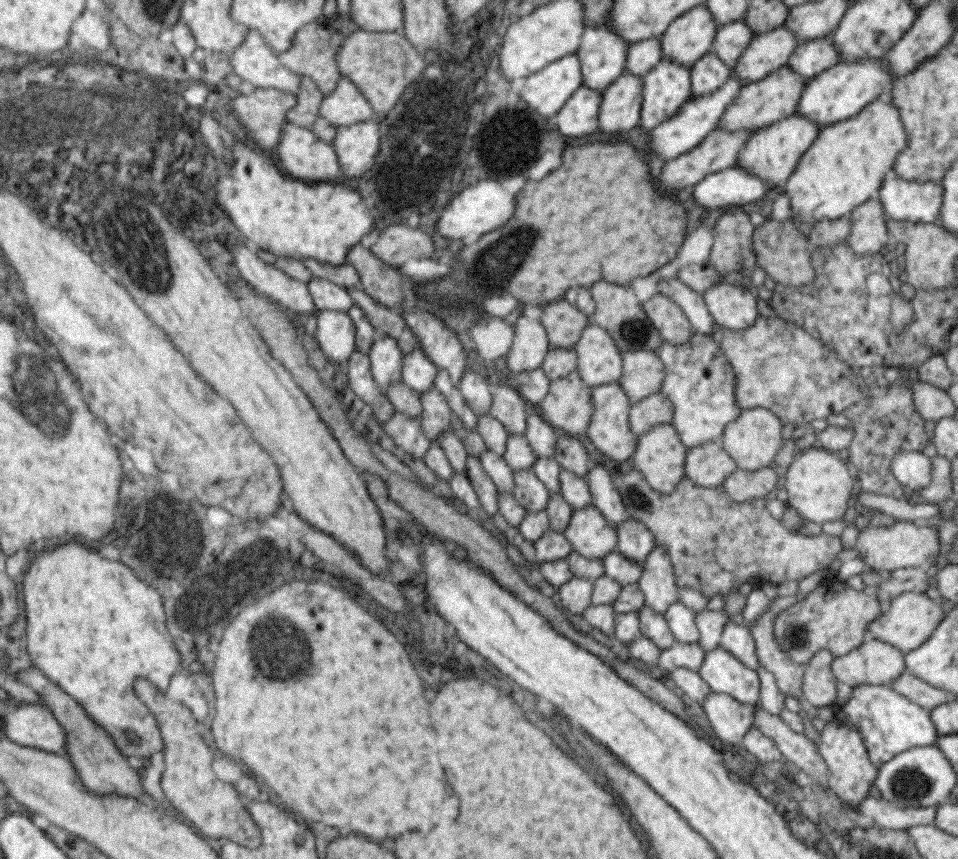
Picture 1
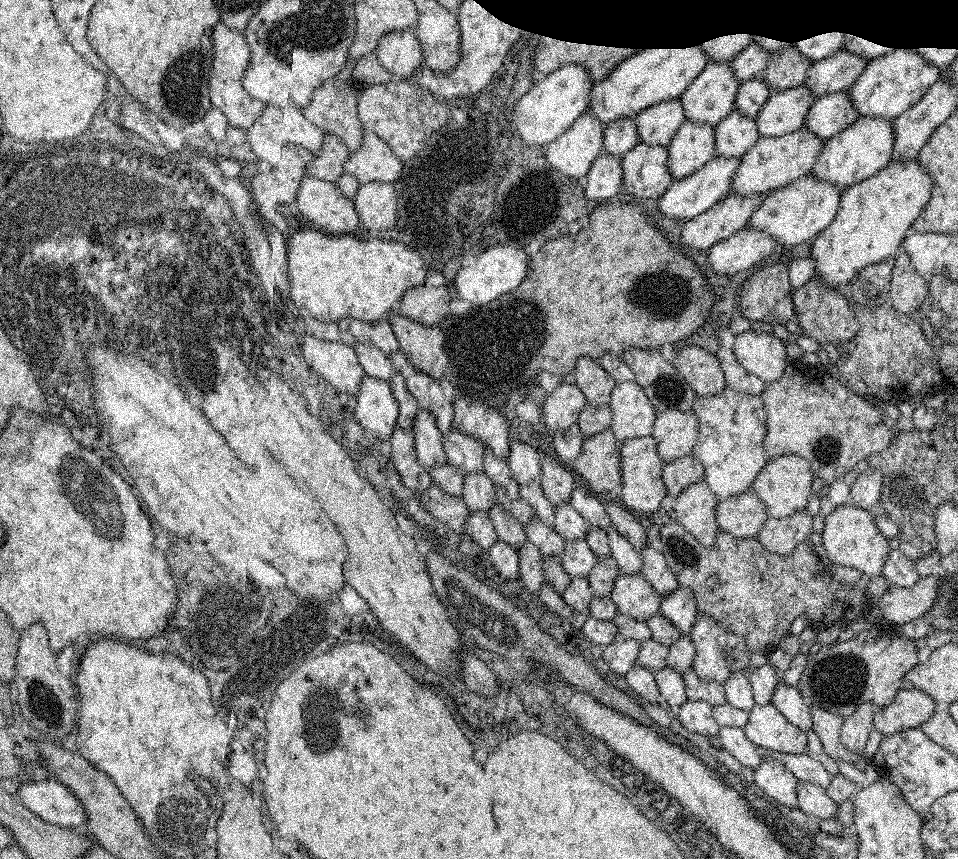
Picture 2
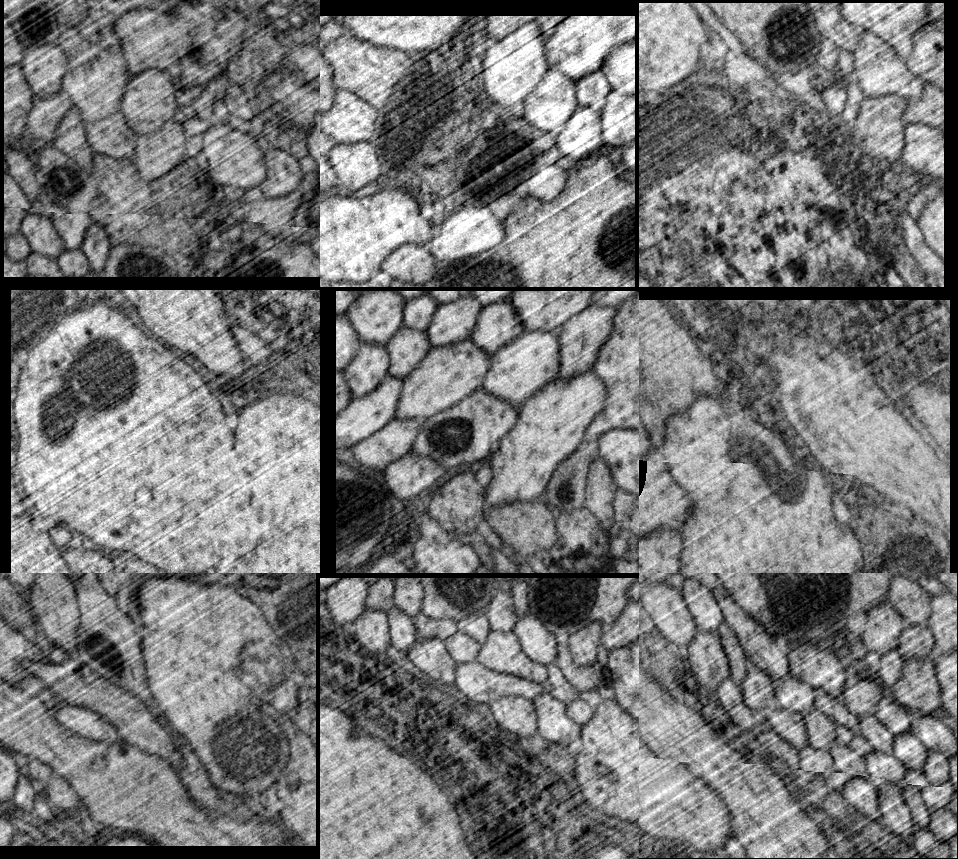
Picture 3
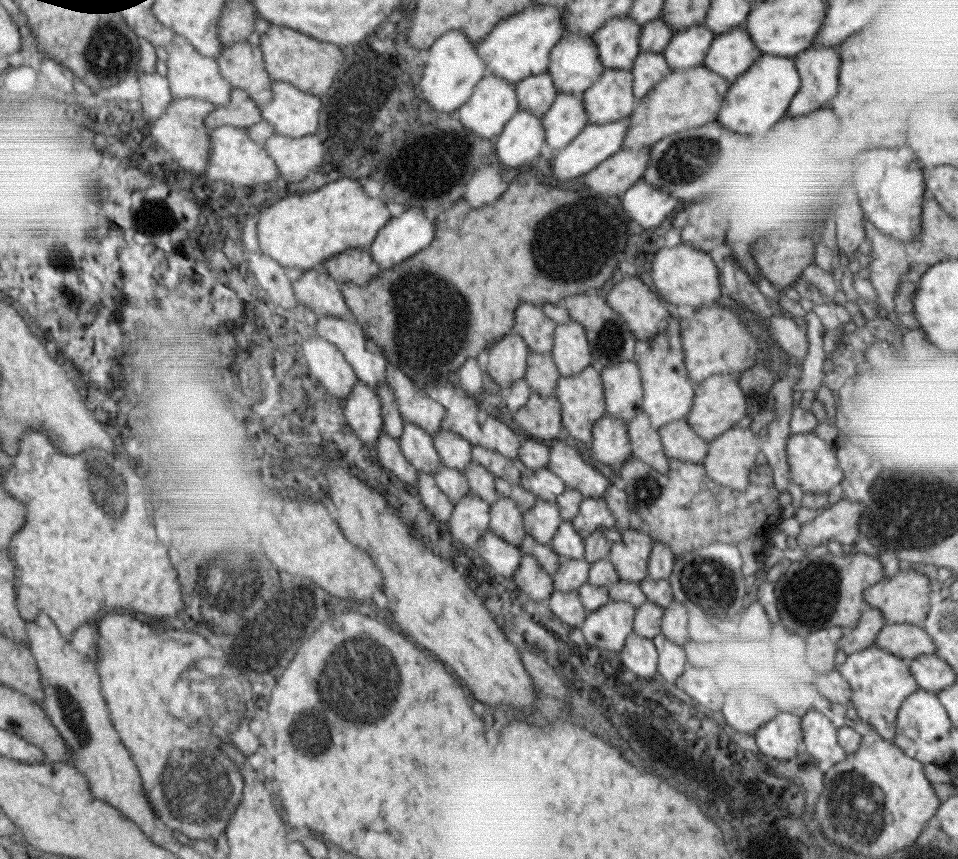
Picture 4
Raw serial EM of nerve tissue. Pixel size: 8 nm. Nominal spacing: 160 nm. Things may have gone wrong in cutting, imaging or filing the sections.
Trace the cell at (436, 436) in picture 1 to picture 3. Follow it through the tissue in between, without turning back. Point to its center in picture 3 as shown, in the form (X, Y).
(820, 729)

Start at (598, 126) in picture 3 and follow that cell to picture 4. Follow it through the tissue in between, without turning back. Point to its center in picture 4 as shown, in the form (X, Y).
(518, 145)

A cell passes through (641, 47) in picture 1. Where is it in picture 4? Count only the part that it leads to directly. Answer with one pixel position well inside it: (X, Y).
(575, 66)

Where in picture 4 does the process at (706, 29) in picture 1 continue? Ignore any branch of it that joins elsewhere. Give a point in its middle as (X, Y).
(618, 41)

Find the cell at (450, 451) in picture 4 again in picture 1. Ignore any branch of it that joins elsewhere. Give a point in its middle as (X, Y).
(418, 371)

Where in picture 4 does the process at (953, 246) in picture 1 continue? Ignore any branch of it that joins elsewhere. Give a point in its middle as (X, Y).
(893, 262)

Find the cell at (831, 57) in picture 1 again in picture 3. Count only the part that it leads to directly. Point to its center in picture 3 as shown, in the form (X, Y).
(500, 323)

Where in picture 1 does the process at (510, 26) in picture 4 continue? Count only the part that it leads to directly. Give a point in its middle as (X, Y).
(645, 11)

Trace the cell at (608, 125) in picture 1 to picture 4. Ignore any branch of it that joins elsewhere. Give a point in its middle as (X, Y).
(567, 118)

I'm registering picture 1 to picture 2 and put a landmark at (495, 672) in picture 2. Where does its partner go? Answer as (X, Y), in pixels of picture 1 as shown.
(451, 621)

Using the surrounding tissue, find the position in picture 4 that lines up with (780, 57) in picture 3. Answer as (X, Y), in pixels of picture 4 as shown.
(103, 56)

